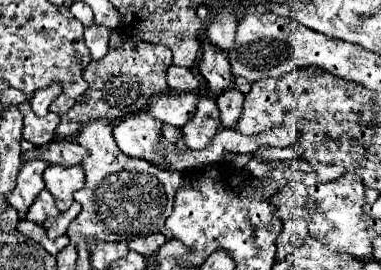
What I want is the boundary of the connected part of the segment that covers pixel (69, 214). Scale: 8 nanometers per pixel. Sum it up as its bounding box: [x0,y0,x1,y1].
[43,203,81,239]

